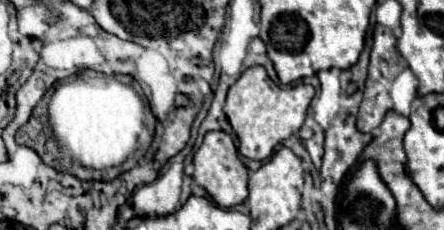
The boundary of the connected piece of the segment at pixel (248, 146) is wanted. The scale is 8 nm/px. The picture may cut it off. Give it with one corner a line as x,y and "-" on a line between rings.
263,67
245,69
243,75
229,87
225,103
225,115
239,139
239,153
255,161
269,159
273,155
273,147
299,131
313,95
315,89
311,85
281,89
269,79

